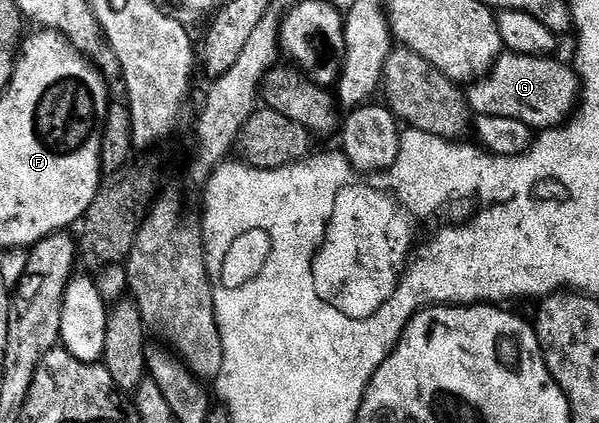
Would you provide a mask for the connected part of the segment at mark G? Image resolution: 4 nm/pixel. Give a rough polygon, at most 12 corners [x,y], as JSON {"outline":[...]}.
{"outline":[[505,51],[467,89],[476,116],[559,128],[577,111],[571,63]]}

